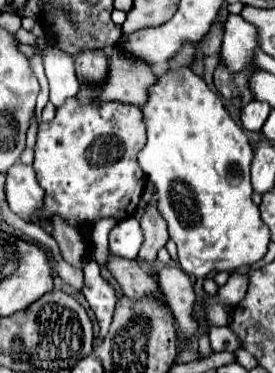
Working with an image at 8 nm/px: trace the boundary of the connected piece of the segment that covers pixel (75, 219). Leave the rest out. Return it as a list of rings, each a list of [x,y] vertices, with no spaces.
[[[67,99],[63,107],[57,109],[55,119],[49,123],[41,123],[35,145],[35,163],[33,169],[37,173],[39,185],[45,189],[43,209],[39,209],[39,217],[47,217],[51,213],[59,213],[63,219],[71,221],[81,231],[85,225],[93,225],[101,217],[131,217],[141,201],[147,177],[137,163],[137,153],[145,145],[145,121],[141,107],[123,105],[123,103],[91,103],[79,105],[79,101]]]

